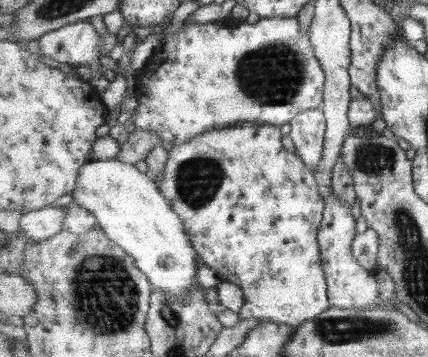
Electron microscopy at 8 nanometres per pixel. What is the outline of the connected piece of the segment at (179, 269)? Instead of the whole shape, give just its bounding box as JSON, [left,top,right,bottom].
[71,159,198,295]

